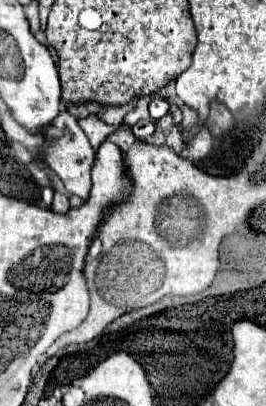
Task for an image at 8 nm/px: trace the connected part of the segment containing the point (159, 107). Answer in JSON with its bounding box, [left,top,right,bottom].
[149,97,169,119]

